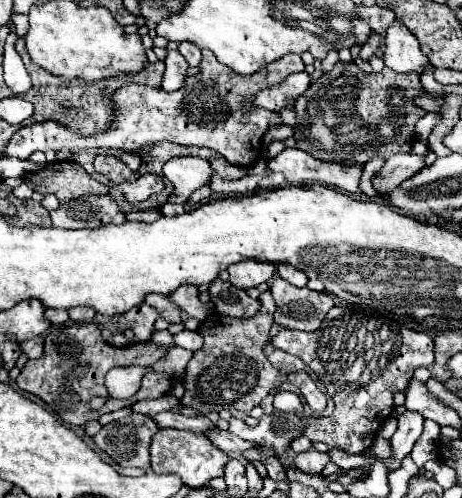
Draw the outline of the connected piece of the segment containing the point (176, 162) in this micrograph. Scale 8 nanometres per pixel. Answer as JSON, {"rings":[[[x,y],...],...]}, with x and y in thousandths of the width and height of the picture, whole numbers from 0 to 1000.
{"rings":[[[377,315],[355,327],[355,355],[377,371],[377,388],[364,408],[403,408],[411,388],[450,371],[459,359],[459,339],[446,319],[433,315]]]}

